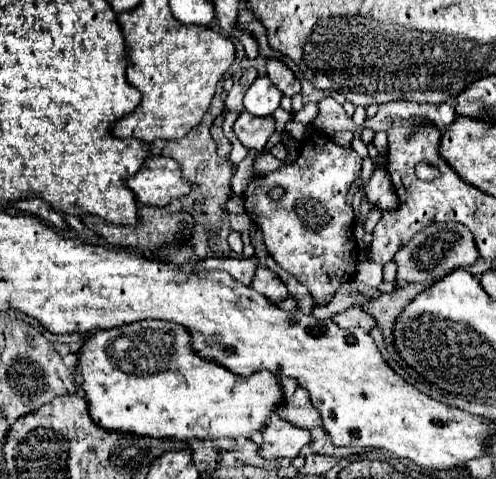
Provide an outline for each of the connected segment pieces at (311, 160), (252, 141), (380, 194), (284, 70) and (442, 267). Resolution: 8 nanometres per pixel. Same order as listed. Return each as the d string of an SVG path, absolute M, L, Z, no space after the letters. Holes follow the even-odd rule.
M314 132L306 138L306 142L302 142L300 156L292 166L282 166L272 174L252 178L252 182L244 192L246 212L260 226L270 256L310 290L314 298L314 306L328 304L334 298L336 290L344 282L350 282L354 276L356 262L358 262L356 240L352 234L354 208L346 202L346 198L350 194L352 184L360 176L360 170L362 170L362 158L352 148L342 148L322 132ZM276 186L284 190L284 196L278 200L270 198L270 190L274 190Z
M242 112L234 124L234 132L238 136L238 140L250 148L250 150L264 150L268 138L274 134L276 126L274 126L274 118L268 116L268 118L258 118L258 116L252 116L248 112Z
M376 168L370 182L366 184L366 200L374 206L380 206L382 210L396 210L398 208L398 196L392 188L390 176L386 168Z
M268 58L266 74L274 82L274 86L280 88L280 92L284 92L286 96L294 96L296 92L300 92L300 82L296 80L294 72L282 60Z
M440 222L420 230L400 252L394 256L398 264L396 280L404 282L438 282L456 268L468 268L478 260L478 248L472 232L460 222Z

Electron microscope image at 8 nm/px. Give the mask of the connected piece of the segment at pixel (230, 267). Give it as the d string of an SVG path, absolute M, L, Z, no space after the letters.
M208 258L194 268L194 272L200 272L200 270L226 270L228 274L232 274L238 282L250 286L252 284L252 278L254 278L254 262L248 260L248 258Z

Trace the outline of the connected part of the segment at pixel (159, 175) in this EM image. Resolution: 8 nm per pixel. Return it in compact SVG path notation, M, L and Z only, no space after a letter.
M162 154L152 156L136 176L128 178L128 186L134 190L138 202L148 206L166 206L192 190L176 160Z

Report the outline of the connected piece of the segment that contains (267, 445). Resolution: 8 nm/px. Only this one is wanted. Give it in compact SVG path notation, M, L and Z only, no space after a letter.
M276 412L268 418L268 428L262 432L264 444L260 454L268 460L276 458L296 458L304 446L310 446L312 434L308 428L298 428L278 416Z

